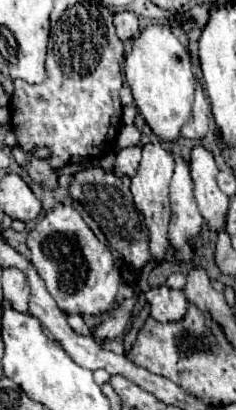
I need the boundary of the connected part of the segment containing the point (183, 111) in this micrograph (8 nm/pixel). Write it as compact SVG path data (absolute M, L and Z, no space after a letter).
M167 25L147 27L133 43L131 55L125 59L125 79L131 87L135 107L151 131L167 143L179 139L181 127L193 117L195 75L187 47L183 47Z

